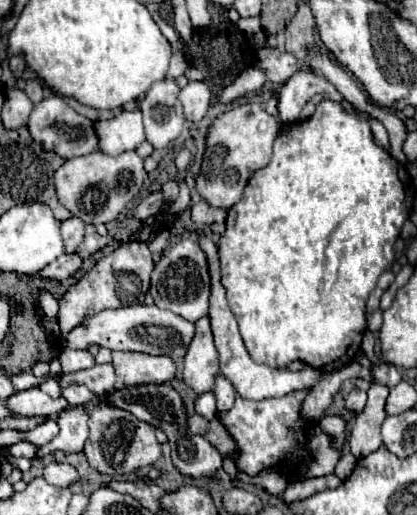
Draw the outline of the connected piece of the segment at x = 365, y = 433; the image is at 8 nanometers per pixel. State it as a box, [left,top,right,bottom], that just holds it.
[349,384,389,458]

